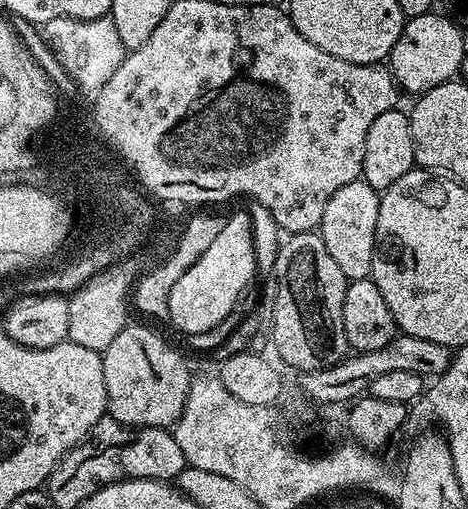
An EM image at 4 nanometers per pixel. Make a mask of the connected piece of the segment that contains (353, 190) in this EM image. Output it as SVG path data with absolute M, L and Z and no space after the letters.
M361 178L336 189L336 193L328 197L328 205L324 205L320 234L328 253L332 253L332 261L340 265L340 273L344 273L348 281L370 278L379 198L379 192Z

